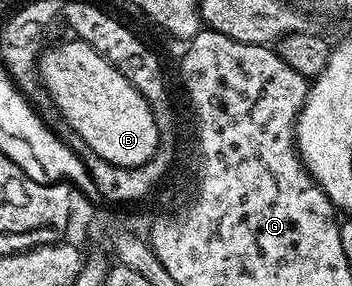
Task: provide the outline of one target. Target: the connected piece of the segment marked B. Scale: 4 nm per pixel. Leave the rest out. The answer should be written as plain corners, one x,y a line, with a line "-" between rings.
79,40
71,41
64,42
61,46
49,45
39,58
40,81
49,90
58,112
65,118
70,129
86,140
93,155
126,170
147,167
162,146
157,111
142,96
142,92
138,92
134,84
130,84
130,80
126,80
126,76
122,76
122,72
114,68
114,64
110,64
94,48
90,48
90,44

